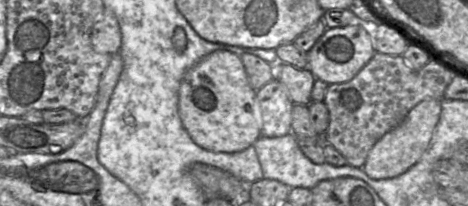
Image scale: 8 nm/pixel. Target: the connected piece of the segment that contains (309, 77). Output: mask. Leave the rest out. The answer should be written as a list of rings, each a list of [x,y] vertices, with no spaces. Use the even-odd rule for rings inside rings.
[[[287,63],[276,64],[276,77],[286,88],[294,104],[309,105],[316,80],[308,68],[296,68]]]

